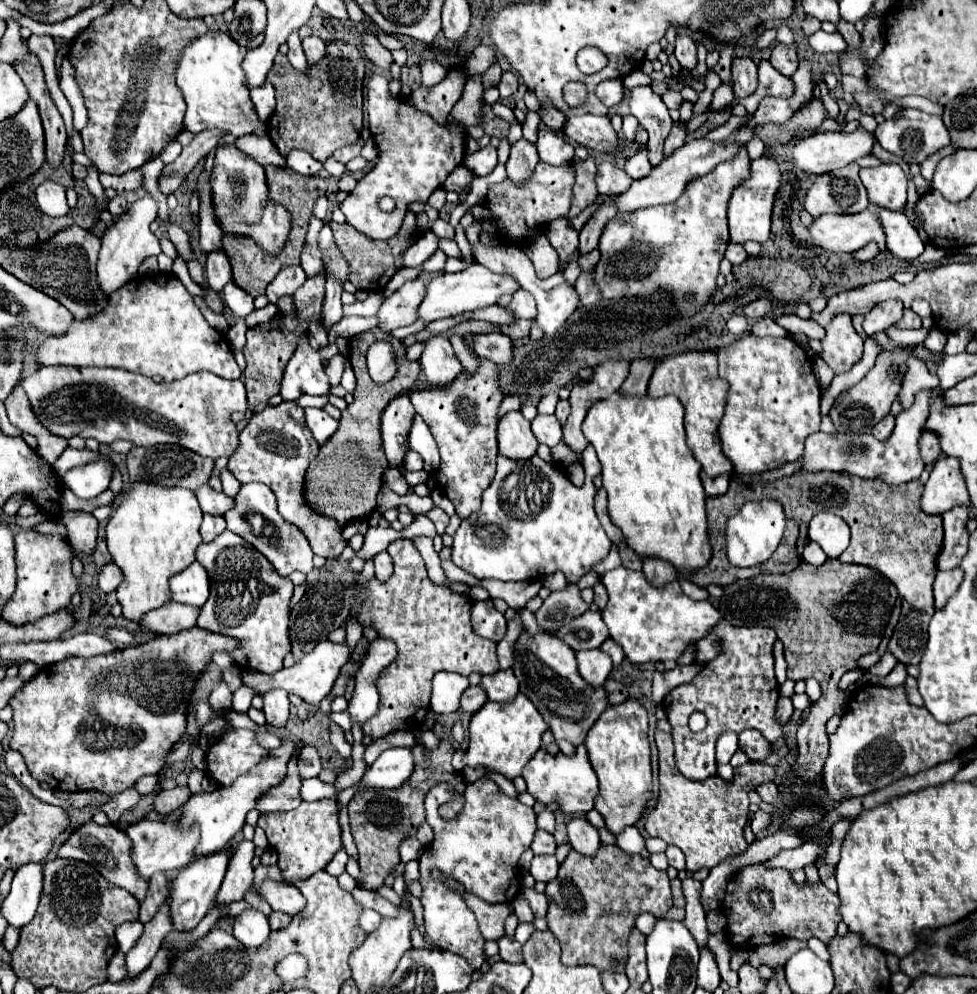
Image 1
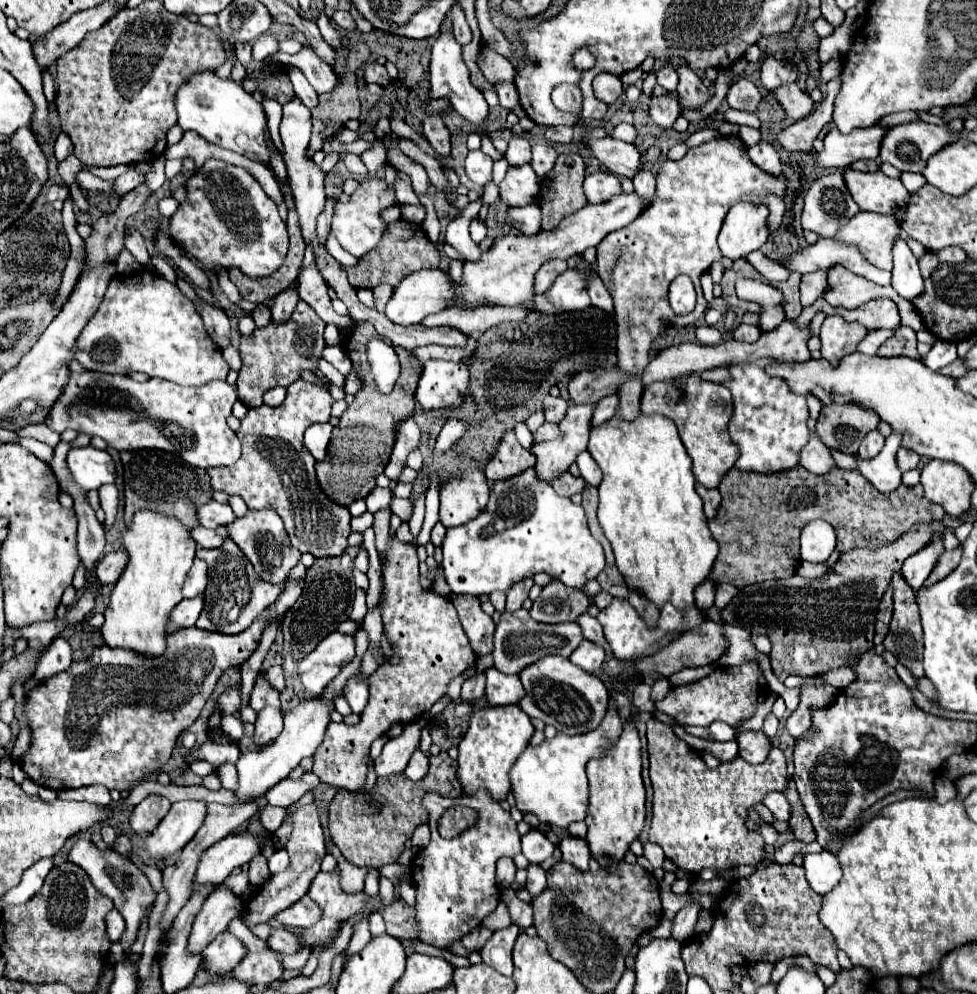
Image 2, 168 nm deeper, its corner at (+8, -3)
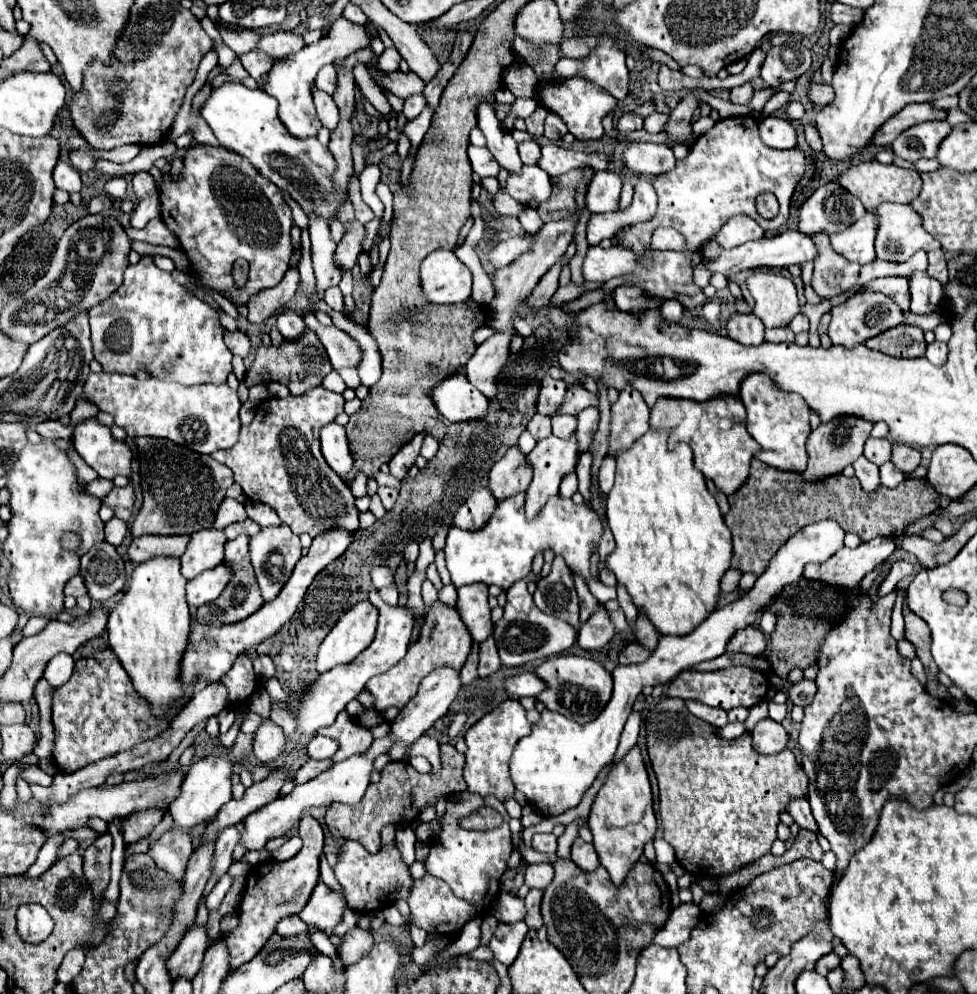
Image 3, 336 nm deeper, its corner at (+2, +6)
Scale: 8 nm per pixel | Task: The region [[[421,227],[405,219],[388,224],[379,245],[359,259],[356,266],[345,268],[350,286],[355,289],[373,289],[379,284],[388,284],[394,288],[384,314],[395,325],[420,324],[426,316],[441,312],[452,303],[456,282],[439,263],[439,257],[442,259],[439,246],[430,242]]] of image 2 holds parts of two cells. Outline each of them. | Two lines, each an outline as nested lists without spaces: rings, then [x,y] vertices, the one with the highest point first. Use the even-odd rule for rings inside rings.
[[[405,219],[388,224],[379,245],[359,259],[356,266],[345,268],[350,286],[355,289],[373,289],[379,284],[388,284],[395,289],[405,277],[414,272],[441,267],[442,263],[439,263],[439,257],[442,259],[440,248],[430,242],[421,227],[421,225],[407,222]]]
[[[443,267],[424,269],[407,276],[393,289],[391,299],[386,304],[385,317],[395,325],[412,326],[420,324],[426,316],[447,309],[452,303],[453,288],[456,282]]]

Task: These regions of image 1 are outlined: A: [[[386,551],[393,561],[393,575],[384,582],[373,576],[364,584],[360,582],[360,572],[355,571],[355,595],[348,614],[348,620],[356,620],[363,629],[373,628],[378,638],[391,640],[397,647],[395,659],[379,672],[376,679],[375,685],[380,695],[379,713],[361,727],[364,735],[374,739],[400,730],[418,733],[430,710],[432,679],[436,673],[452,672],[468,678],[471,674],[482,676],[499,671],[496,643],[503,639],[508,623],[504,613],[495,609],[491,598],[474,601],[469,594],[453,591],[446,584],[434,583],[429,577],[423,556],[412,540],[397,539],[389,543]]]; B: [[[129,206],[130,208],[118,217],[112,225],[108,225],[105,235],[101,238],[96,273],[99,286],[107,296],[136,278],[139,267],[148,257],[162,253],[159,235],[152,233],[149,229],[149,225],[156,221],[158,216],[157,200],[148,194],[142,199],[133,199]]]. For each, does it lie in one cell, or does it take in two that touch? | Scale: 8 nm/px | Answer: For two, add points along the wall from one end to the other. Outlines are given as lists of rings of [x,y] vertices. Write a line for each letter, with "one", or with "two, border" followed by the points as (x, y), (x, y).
A: two, border (474, 601), (470, 613), (470, 624), (480, 636), (489, 638), (495, 644)
B: one

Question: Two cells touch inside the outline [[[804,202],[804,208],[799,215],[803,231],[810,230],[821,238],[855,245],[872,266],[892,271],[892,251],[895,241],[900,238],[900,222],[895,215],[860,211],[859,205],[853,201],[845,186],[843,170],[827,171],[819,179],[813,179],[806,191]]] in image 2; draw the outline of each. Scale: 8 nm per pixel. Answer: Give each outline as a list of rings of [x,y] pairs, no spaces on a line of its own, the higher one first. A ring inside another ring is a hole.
[[[831,170],[825,172],[819,179],[813,179],[810,188],[804,197],[804,208],[800,217],[800,227],[803,231],[810,230],[821,238],[834,239],[840,227],[845,226],[851,218],[860,212],[859,205],[853,201],[845,182],[843,170]]]
[[[860,211],[840,227],[834,239],[855,245],[872,266],[892,271],[892,251],[899,235],[900,222],[895,215]]]

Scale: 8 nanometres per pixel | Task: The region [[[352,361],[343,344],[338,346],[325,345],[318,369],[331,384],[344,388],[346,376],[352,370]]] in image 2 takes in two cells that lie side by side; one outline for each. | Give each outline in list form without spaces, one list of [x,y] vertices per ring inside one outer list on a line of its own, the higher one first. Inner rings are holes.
[[[343,344],[338,346],[325,345],[322,352],[322,359],[325,359],[329,364],[333,365],[344,377],[350,374],[352,370],[352,361],[346,352]]]
[[[320,359],[318,369],[322,372],[323,376],[331,382],[331,384],[335,384],[335,386],[339,386],[339,388],[344,388],[346,377],[344,377],[344,375],[336,370],[335,367],[329,364],[325,359]]]

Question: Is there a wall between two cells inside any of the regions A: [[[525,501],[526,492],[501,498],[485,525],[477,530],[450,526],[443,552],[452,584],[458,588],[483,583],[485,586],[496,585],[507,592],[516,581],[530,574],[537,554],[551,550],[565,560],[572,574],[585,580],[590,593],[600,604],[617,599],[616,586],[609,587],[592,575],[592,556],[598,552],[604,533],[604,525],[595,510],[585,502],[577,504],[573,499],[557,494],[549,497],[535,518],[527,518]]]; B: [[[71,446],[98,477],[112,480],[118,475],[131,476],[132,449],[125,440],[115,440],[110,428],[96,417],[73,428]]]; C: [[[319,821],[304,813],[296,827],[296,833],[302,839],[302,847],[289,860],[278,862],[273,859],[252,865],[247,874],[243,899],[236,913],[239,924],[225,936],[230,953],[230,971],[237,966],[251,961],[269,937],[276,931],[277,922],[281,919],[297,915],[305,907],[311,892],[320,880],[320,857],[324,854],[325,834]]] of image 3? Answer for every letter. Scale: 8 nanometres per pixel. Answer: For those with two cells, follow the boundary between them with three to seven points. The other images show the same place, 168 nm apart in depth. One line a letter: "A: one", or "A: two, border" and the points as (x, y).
A: one
B: one
C: one

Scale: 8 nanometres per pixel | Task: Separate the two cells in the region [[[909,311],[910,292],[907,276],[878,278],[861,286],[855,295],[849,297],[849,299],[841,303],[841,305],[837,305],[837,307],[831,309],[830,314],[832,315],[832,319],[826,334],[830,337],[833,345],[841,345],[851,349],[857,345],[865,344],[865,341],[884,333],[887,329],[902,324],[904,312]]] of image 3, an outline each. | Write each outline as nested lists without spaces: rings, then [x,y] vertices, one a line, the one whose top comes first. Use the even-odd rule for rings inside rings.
[[[893,276],[875,279],[861,286],[858,293],[879,292],[894,301],[902,312],[910,311],[910,292],[907,276]]]
[[[857,292],[841,305],[833,307],[830,314],[832,319],[826,334],[830,337],[831,343],[851,349],[857,345],[865,344],[865,341],[884,333],[887,329],[902,324],[904,312],[884,293]]]

